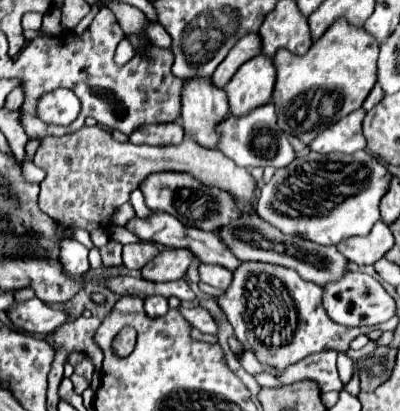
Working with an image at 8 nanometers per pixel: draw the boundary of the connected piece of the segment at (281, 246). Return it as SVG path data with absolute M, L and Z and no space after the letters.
M240 211L238 219L234 219L232 223L218 229L218 237L222 239L222 243L226 243L226 247L230 247L230 251L238 259L268 261L268 263L290 267L290 269L298 271L302 275L302 279L308 279L320 287L324 287L326 283L334 283L348 273L350 261L344 259L344 255L336 247L318 245L300 235L286 235L280 229L276 229L274 225L270 225L268 221L260 219L258 213Z

